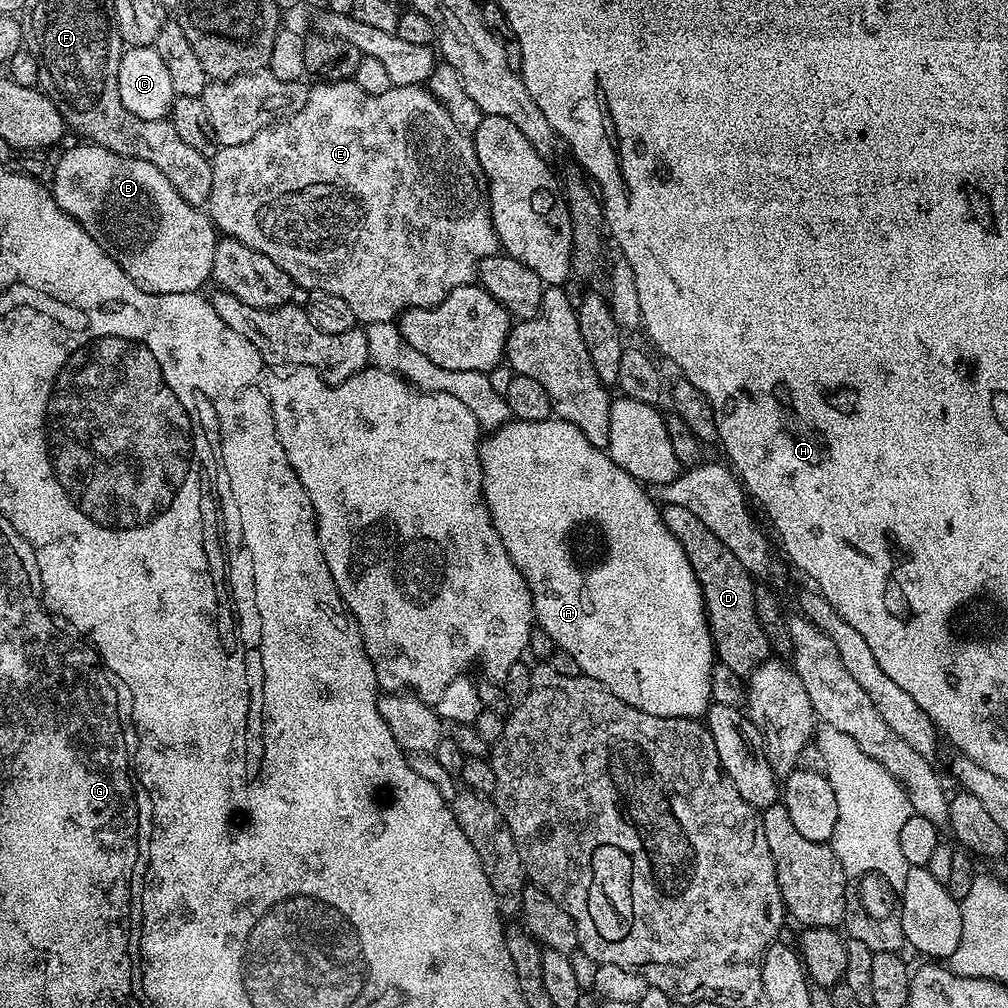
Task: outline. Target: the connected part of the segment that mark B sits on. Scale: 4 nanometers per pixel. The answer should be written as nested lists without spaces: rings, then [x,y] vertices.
[[[76,142],[50,172],[52,196],[122,266],[139,288],[158,294],[200,292],[214,266],[218,229],[207,211],[186,202],[178,190],[145,160],[114,154],[91,142]]]

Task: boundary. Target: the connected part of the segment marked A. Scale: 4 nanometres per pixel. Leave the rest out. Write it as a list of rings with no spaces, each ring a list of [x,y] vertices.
[[[512,418],[496,431],[489,431],[480,446],[480,477],[484,483],[484,501],[490,510],[494,530],[498,530],[502,546],[506,546],[514,566],[518,566],[522,578],[526,578],[530,586],[532,611],[539,631],[550,634],[553,645],[566,650],[566,654],[570,654],[570,658],[578,662],[583,675],[602,682],[602,686],[622,698],[622,702],[655,716],[691,720],[703,717],[712,704],[710,674],[714,663],[712,635],[708,629],[708,616],[704,613],[704,599],[700,583],[686,558],[686,552],[664,525],[660,508],[650,495],[649,489],[630,474],[626,474],[626,470],[615,464],[605,449],[595,448],[590,442],[586,442],[586,434],[582,434],[578,426],[559,418],[549,418],[542,422]]]

